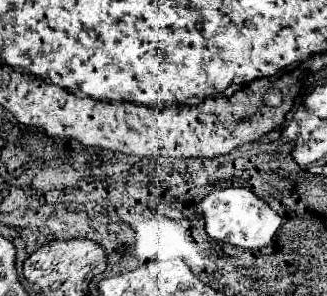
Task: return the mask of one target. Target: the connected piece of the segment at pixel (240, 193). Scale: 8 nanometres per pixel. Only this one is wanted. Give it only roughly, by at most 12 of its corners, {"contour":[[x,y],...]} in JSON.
{"contour":[[247,188],[203,198],[207,234],[239,248],[271,244],[281,216]]}

